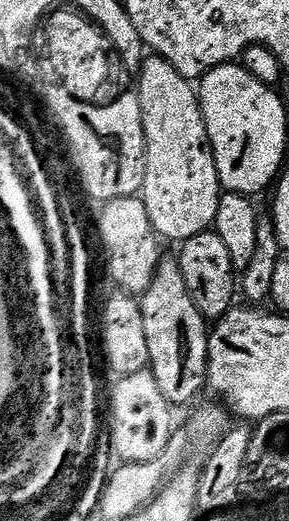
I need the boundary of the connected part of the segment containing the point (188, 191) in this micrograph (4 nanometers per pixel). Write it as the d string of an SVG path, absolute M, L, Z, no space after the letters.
M154 54L148 57L139 76L137 72L147 147L141 199L156 233L164 241L182 242L214 225L221 185L192 81L177 74L177 70L173 70L171 63L163 57Z

